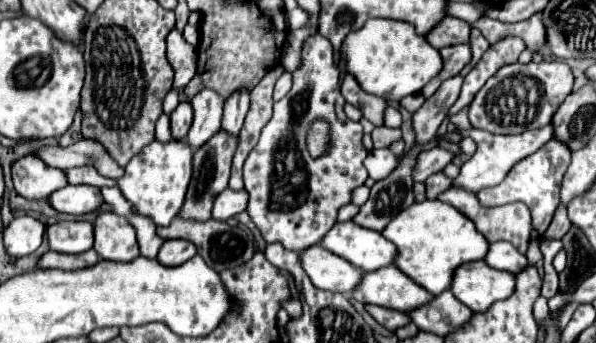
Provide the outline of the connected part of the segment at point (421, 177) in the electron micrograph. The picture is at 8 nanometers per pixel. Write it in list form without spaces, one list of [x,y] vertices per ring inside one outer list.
[[[439,146],[433,148],[433,150],[429,150],[429,152],[419,154],[419,160],[417,160],[417,166],[415,166],[415,172],[413,172],[415,182],[425,182],[427,176],[443,170],[453,158],[455,158],[453,152],[443,150]]]

